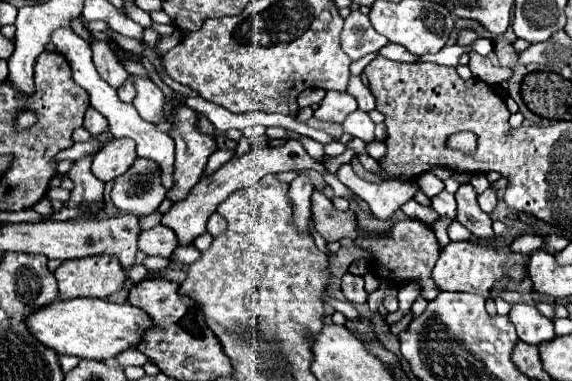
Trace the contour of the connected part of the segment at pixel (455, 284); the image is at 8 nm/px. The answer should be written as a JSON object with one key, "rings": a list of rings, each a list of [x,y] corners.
{"rings":[[[456,241],[447,244],[441,250],[441,256],[431,272],[431,276],[435,278],[435,284],[439,290],[451,290],[451,292],[479,292],[485,298],[489,298],[491,288],[503,278],[509,276],[515,282],[519,282],[525,274],[525,264],[527,264],[529,256],[525,254],[507,254],[507,252],[499,252],[495,248],[485,248],[479,244],[473,244],[471,241]]]}

